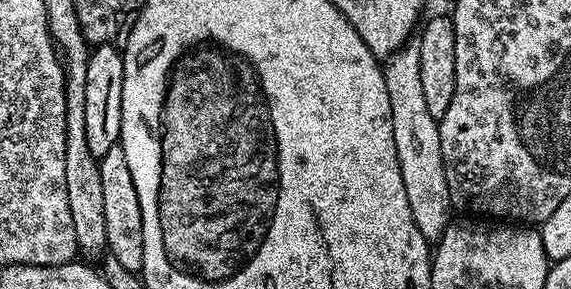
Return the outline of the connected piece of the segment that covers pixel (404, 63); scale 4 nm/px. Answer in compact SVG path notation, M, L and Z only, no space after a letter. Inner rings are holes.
M398 48L388 54L384 62L387 99L391 99L391 127L395 139L395 151L399 167L403 171L403 187L407 190L407 201L411 203L411 213L425 240L436 243L451 224L449 209L449 188L443 167L443 155L439 143L439 123L427 111L424 102L423 85L419 80L419 55L416 48Z

